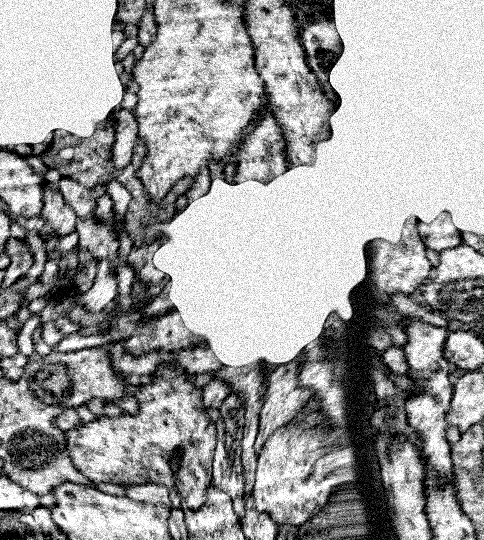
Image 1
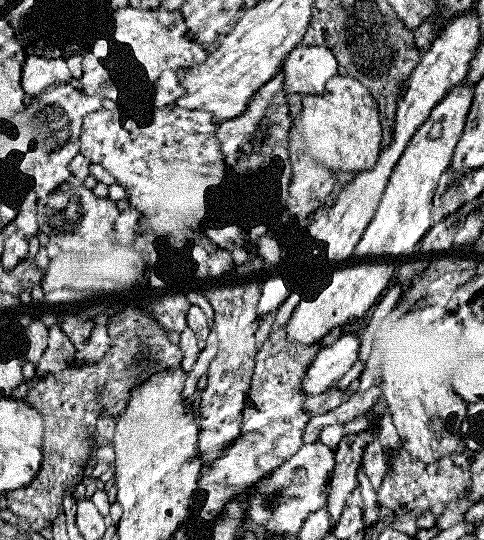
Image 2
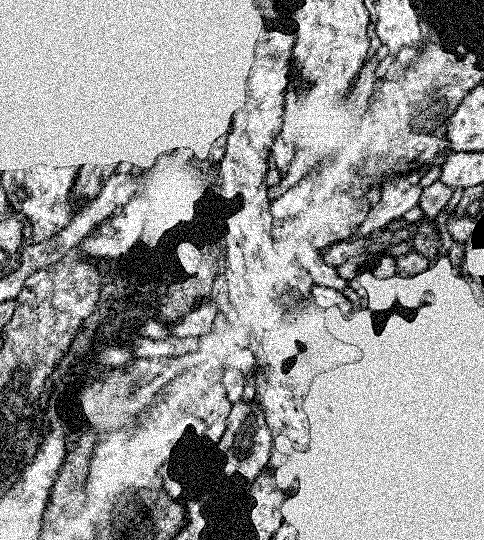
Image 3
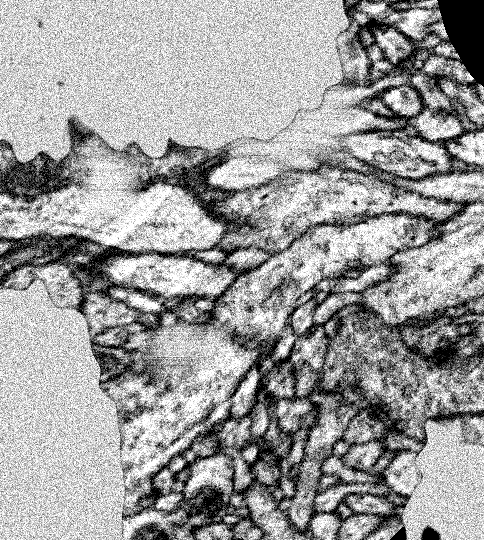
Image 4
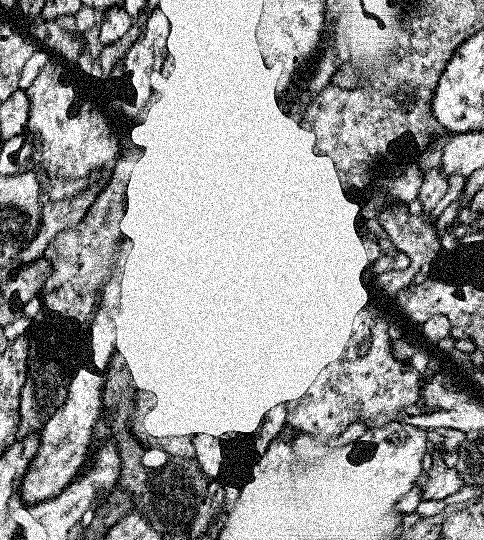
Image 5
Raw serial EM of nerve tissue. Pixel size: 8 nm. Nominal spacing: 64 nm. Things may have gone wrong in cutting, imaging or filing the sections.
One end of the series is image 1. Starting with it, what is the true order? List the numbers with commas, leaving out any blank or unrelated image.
1, 2, 4, 5, 3

